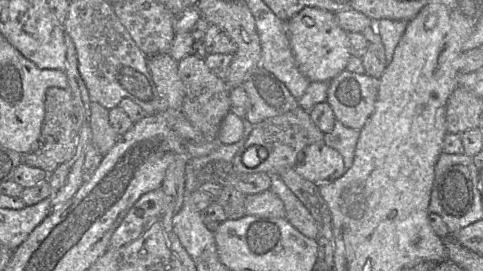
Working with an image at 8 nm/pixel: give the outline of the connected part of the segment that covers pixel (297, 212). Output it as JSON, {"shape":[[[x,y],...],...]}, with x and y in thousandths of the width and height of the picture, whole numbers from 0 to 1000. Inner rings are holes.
{"shape":[[[557,646],[561,661],[559,705],[569,712],[588,749],[592,808],[619,856],[644,882],[656,882],[658,838],[640,775],[592,686],[578,646]]]}

